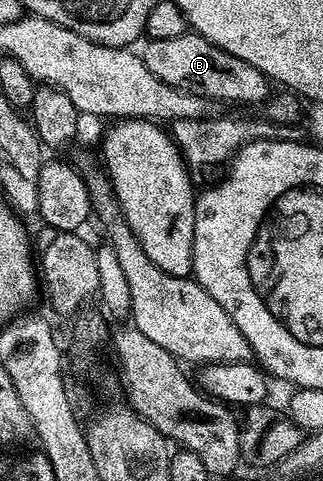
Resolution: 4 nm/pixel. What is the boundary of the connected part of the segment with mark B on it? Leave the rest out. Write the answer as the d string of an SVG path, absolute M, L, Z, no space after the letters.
M191 30L183 32L178 38L158 38L148 40L142 49L146 62L146 70L154 74L154 78L162 78L170 86L180 88L183 92L195 92L197 96L209 101L225 100L228 104L260 104L269 99L270 81L250 62L242 62L234 54L226 54L214 42L202 38Z

